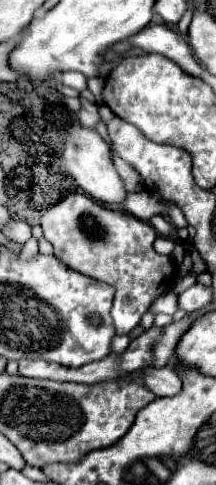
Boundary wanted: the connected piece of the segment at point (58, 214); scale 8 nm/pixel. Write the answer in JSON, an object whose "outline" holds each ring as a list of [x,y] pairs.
{"outline":[[[77,192],[51,206],[41,216],[41,226],[45,238],[55,248],[55,256],[59,256],[69,268],[115,288],[111,316],[115,334],[119,336],[129,334],[139,324],[151,302],[169,292],[175,284],[175,260],[153,250],[153,242],[157,238],[155,228],[133,214],[109,210],[93,198]]]}

